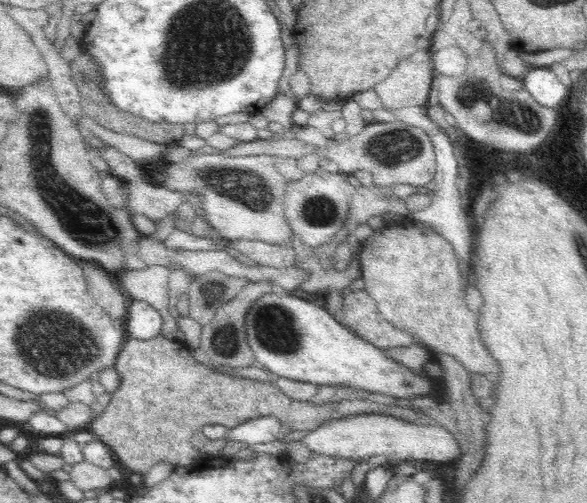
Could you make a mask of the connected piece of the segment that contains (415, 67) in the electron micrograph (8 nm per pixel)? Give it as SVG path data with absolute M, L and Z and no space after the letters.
M429 49L418 50L404 59L399 58L387 78L373 86L386 109L427 104L435 74L431 53Z

